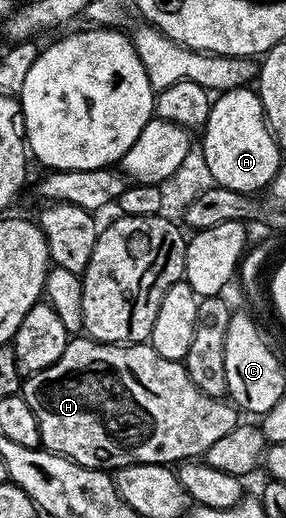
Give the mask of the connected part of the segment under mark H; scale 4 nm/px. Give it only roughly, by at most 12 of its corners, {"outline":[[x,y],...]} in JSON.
{"outline":[[69,339],[22,384],[45,452],[179,465],[237,409],[151,343]]}

